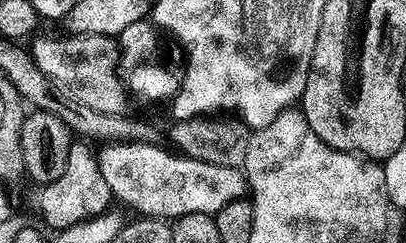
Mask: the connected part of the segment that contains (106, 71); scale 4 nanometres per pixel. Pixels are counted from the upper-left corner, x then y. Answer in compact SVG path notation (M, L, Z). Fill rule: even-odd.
M63 33L60 39L38 39L29 47L37 67L72 99L103 114L119 113L126 108L123 107L127 103L126 97L123 96L125 83L121 75L119 77L115 72L117 43L112 36Z

